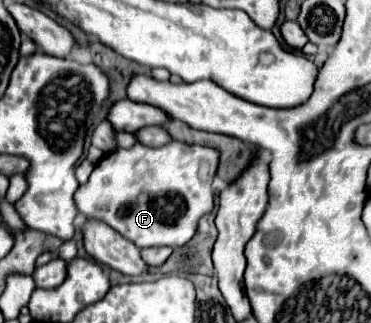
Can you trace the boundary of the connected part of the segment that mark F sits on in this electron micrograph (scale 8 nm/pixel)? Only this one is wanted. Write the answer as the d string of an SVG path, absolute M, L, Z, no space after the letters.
M170 141L162 147L146 147L132 145L130 149L116 149L104 155L94 167L88 183L80 185L74 193L76 207L82 215L104 221L112 229L116 229L122 237L132 241L138 249L144 247L182 247L196 233L196 223L202 215L210 213L214 207L212 179L218 167L218 155L214 149L206 149L202 145L186 145L178 141Z

